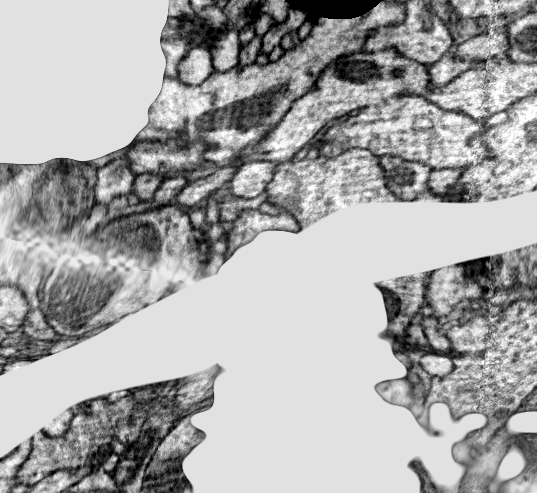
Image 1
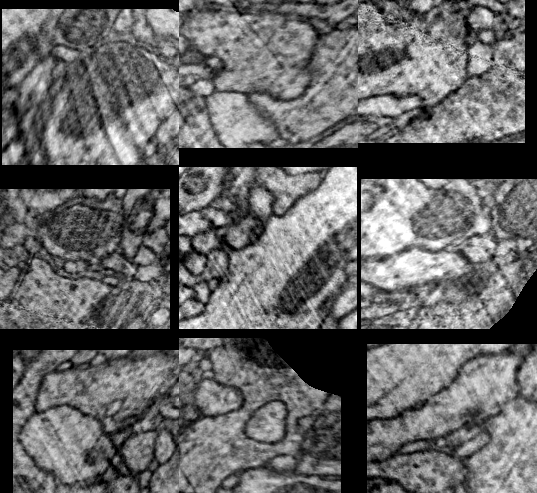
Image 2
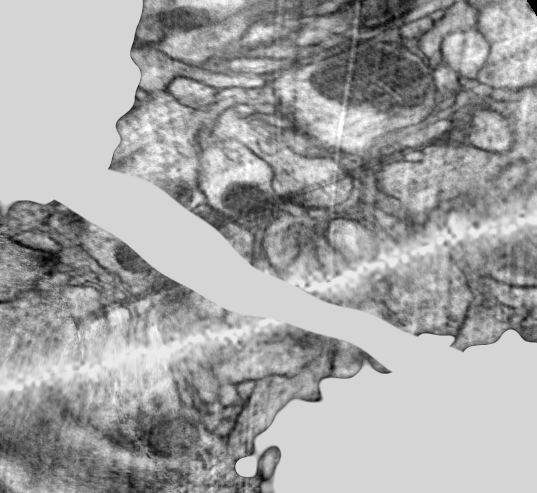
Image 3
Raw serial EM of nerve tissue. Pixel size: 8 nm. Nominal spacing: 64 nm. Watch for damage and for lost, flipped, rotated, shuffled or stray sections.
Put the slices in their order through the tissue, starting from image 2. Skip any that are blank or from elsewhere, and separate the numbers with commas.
2, 3, 1

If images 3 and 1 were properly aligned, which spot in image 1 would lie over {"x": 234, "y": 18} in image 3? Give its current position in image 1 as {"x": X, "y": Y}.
{"x": 165, "y": 133}

